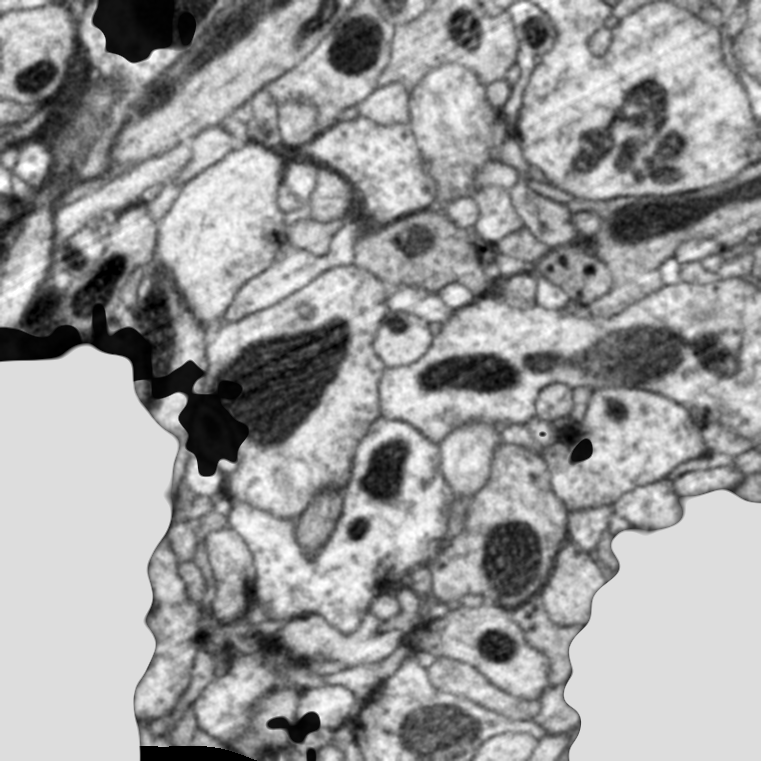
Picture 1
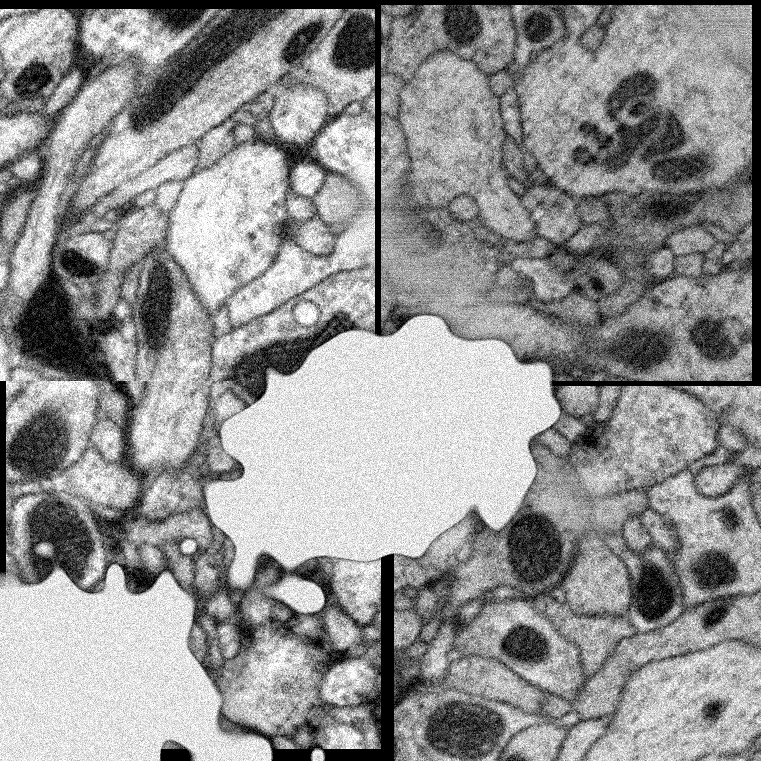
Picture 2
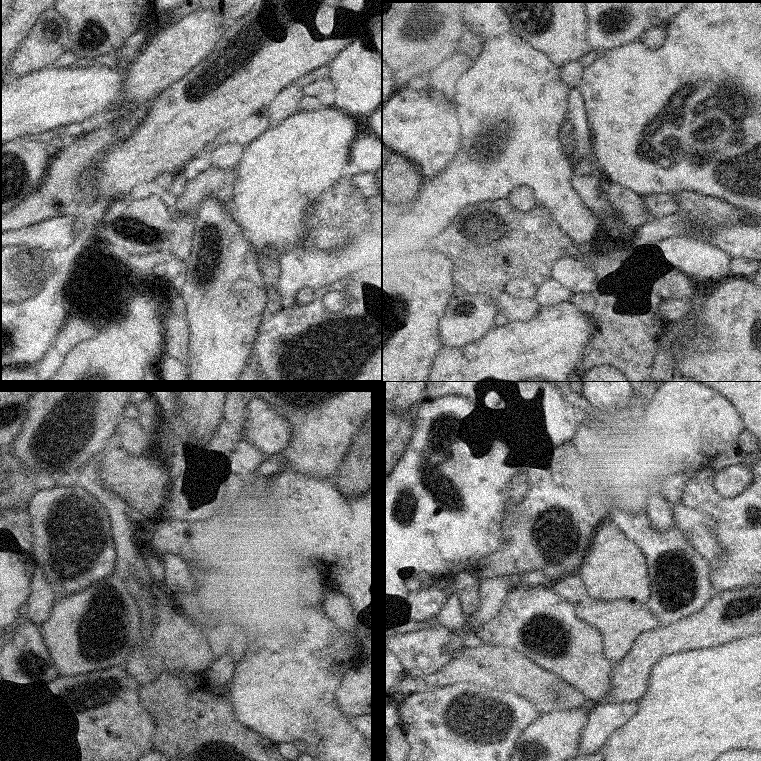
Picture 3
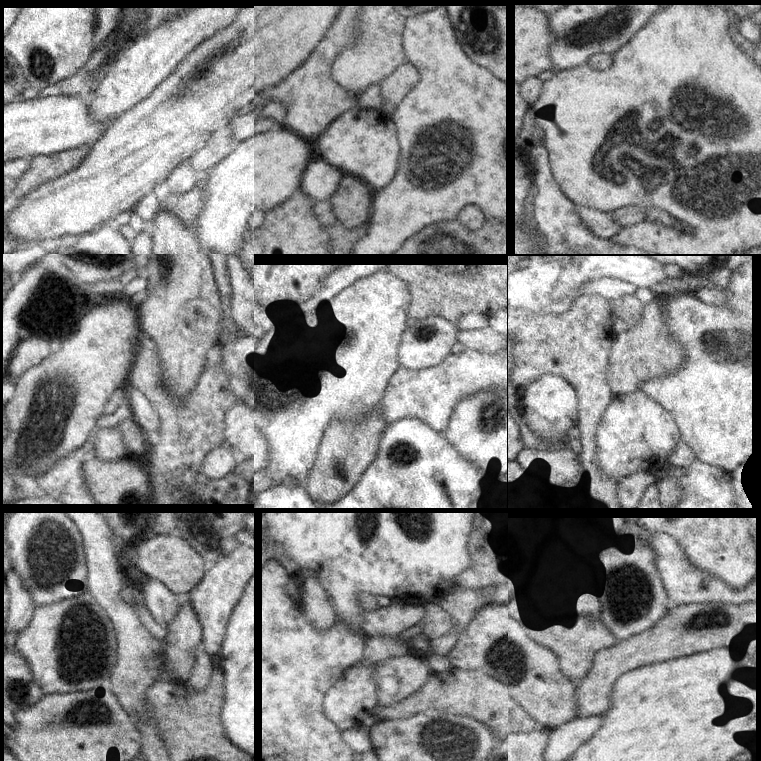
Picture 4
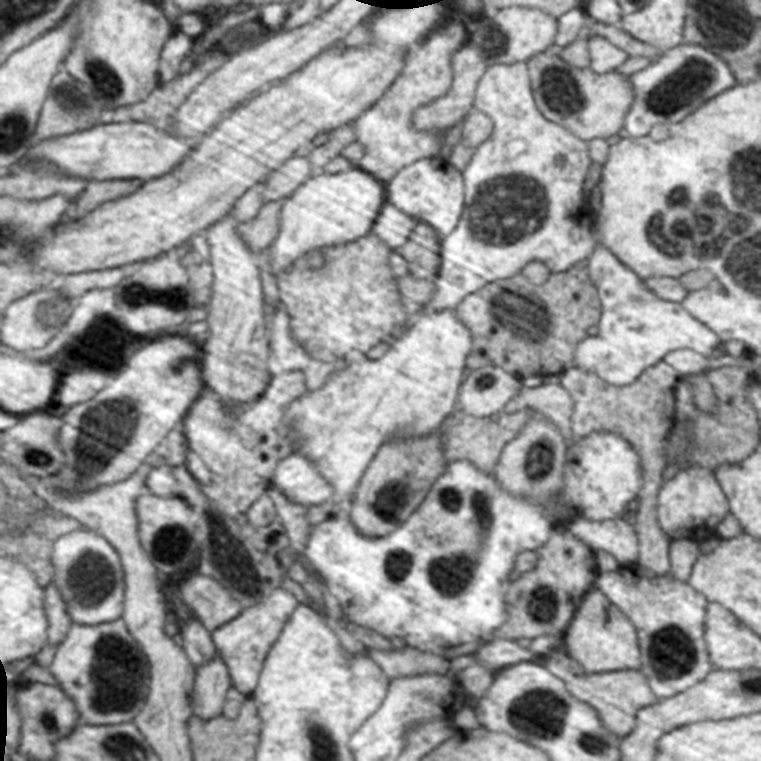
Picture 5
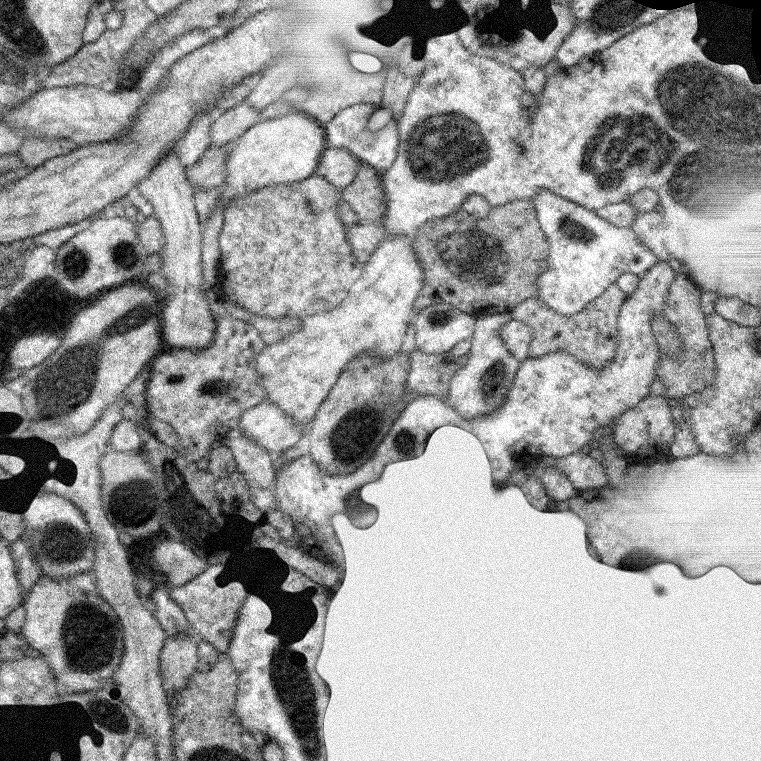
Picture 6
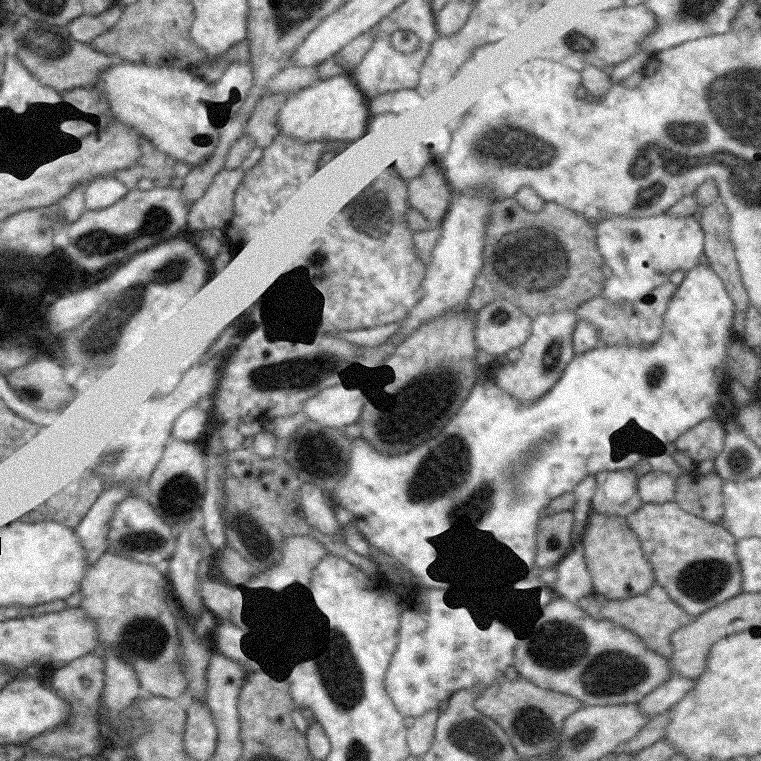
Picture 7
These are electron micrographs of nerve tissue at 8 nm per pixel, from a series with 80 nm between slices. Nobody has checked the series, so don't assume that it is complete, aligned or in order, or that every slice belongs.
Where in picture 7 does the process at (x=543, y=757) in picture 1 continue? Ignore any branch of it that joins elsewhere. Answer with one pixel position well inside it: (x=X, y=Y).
(x=662, y=700)

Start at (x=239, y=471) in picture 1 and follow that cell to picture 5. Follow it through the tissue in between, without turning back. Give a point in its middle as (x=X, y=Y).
(x=410, y=391)

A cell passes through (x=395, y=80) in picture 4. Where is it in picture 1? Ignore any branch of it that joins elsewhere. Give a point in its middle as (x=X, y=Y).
(x=389, y=106)

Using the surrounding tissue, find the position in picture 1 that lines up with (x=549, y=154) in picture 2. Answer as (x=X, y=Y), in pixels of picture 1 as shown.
(x=555, y=160)

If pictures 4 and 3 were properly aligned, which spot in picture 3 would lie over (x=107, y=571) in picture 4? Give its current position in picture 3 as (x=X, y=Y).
(x=134, y=551)

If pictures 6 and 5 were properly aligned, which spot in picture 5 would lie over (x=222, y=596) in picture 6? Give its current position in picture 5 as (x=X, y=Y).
(x=257, y=642)

